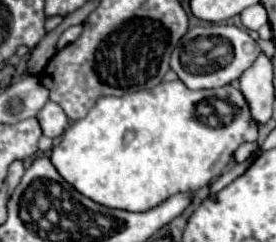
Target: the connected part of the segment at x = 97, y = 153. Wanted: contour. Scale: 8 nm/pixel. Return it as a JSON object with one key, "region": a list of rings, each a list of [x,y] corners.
{"region":[[[179,79],[173,83],[159,83],[155,89],[149,91],[135,91],[135,93],[125,93],[121,97],[101,97],[95,107],[87,113],[87,117],[75,121],[69,125],[69,129],[63,133],[61,141],[51,149],[51,163],[55,165],[55,169],[59,171],[59,175],[73,185],[81,195],[93,199],[99,205],[111,207],[111,209],[125,209],[125,211],[147,211],[157,207],[159,203],[163,203],[165,199],[177,195],[177,193],[193,193],[205,185],[209,185],[215,177],[219,177],[223,173],[223,169],[227,167],[227,163],[231,161],[235,149],[245,143],[245,141],[257,141],[257,127],[251,123],[251,115],[249,115],[249,107],[245,97],[241,95],[239,89],[235,89],[233,85],[225,85],[219,89],[205,89],[205,91],[191,91],[187,89]]]}

